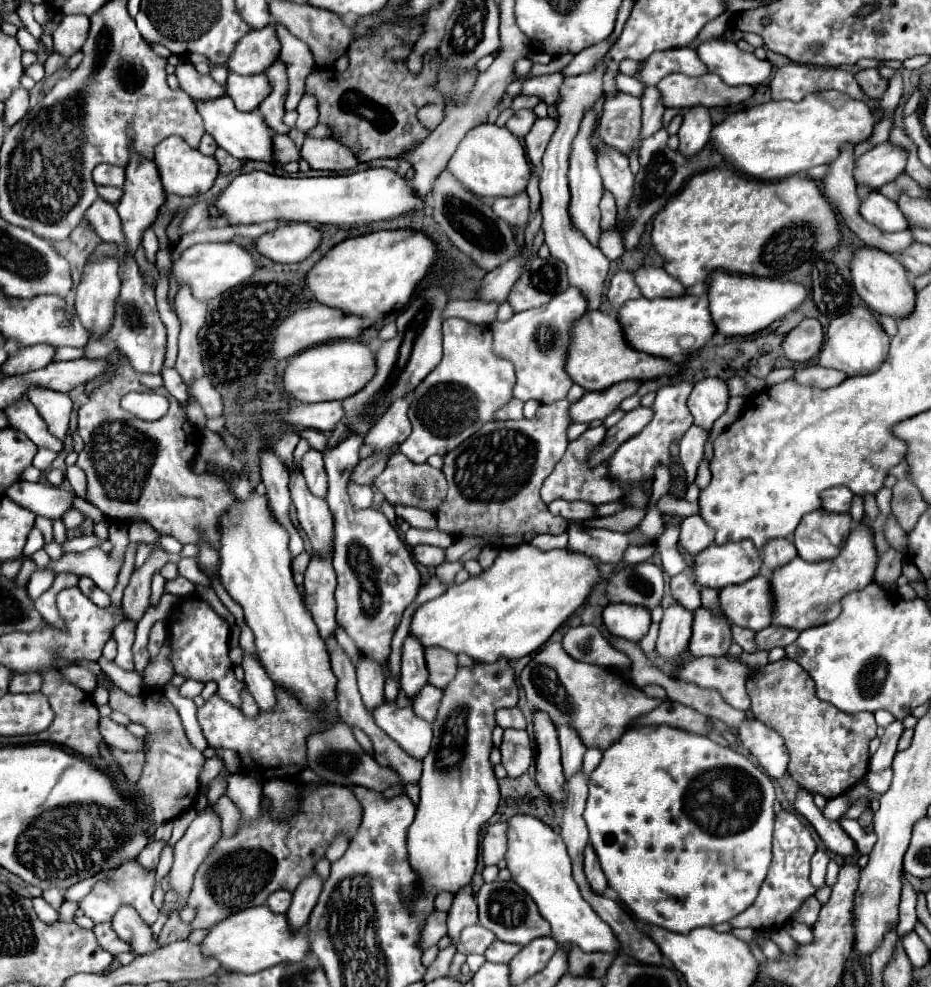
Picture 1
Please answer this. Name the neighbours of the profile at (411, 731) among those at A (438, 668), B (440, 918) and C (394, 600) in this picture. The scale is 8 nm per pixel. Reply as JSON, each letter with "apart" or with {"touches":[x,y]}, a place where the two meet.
{"A":"apart","B":"apart","C":"apart"}

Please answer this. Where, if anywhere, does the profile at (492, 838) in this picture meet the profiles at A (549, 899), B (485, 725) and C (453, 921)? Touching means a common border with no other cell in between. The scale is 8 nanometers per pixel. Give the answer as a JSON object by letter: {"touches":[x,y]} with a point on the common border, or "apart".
{"A":{"touches":[506,840]},"B":{"touches":[480,840]},"C":"apart"}

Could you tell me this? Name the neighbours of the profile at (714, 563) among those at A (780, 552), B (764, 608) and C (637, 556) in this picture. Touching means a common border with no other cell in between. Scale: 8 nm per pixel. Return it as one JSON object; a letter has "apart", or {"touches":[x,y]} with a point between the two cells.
{"A":{"touches":[761,559]},"B":{"touches":[739,583]},"C":"apart"}

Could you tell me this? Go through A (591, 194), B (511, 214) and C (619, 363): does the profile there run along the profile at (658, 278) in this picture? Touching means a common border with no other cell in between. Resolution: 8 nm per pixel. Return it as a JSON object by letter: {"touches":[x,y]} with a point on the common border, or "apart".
{"A":"apart","B":"apart","C":"apart"}

